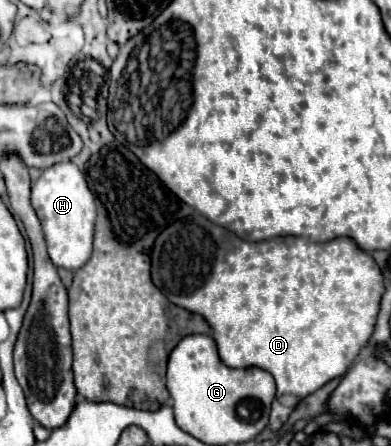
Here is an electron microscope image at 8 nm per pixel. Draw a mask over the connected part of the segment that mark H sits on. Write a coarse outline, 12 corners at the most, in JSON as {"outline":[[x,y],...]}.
{"outline":[[72,161],[32,183],[52,263],[92,253],[96,203]]}

